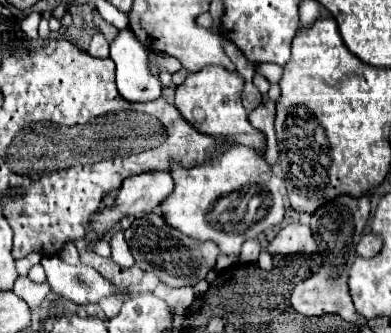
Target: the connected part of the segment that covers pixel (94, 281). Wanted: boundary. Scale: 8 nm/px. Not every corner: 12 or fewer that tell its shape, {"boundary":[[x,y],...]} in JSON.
{"boundary":[[43,256],[51,290],[79,306],[117,292],[97,270]]}

